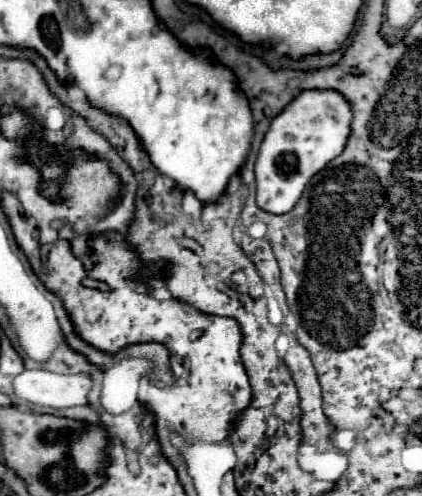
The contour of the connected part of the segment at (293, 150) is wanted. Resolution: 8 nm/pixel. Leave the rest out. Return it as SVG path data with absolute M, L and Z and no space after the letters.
M334 90L300 92L270 124L266 140L260 144L256 160L256 202L262 210L272 214L284 214L300 200L306 184L318 174L330 160L340 156L350 138L350 124L354 112L350 102Z

